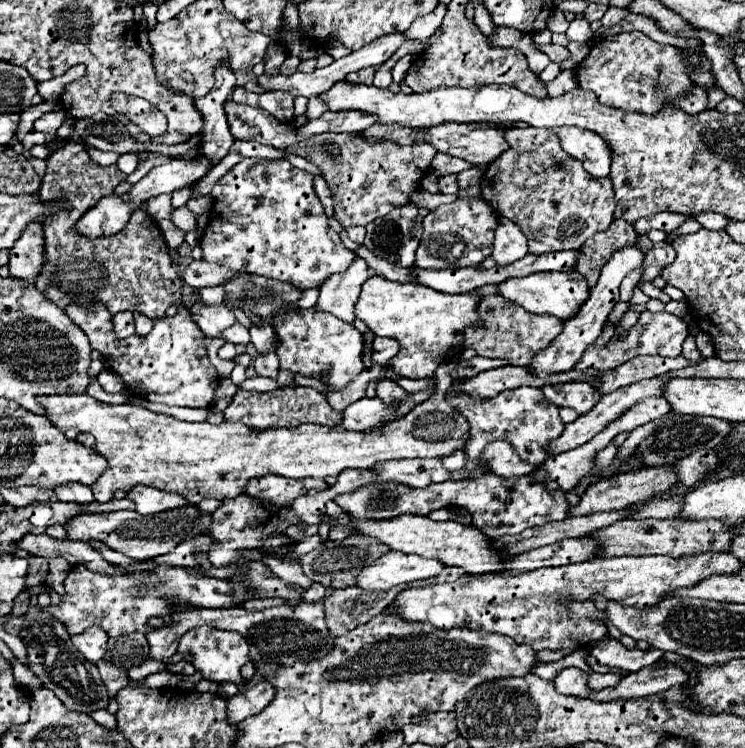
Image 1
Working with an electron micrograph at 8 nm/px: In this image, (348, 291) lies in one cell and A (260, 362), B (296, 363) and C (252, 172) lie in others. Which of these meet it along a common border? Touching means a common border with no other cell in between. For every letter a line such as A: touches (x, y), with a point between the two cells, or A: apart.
A: apart
B: touches (333, 314)
C: touches (338, 273)

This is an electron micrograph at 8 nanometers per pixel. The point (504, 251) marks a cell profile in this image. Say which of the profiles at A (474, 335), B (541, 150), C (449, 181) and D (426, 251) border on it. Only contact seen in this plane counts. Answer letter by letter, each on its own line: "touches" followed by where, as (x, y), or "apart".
A: apart
B: touches (520, 229)
C: apart
D: touches (494, 235)

